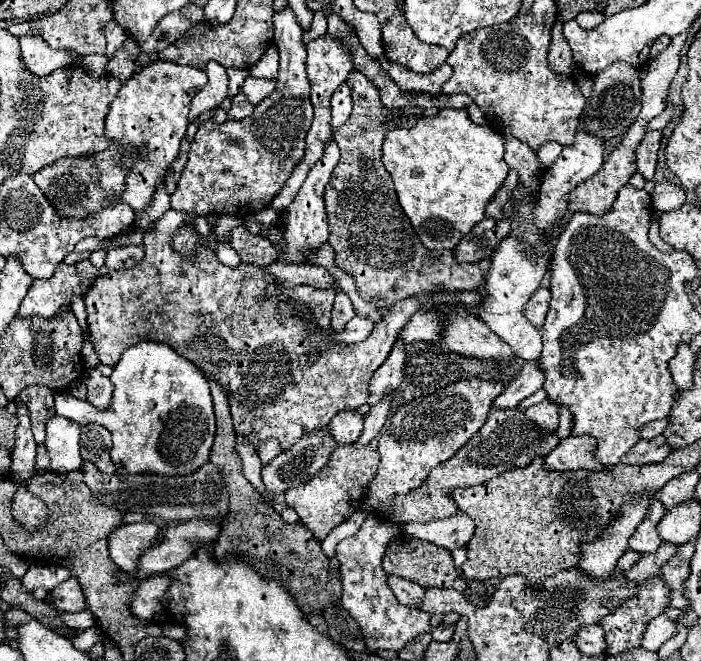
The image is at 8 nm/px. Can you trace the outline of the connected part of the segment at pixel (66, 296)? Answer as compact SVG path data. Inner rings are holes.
M60 263L52 279L36 279L26 297L22 299L16 317L42 317L54 319L60 311L70 309L74 297L86 297L92 285L84 285L80 281L80 273L74 263Z

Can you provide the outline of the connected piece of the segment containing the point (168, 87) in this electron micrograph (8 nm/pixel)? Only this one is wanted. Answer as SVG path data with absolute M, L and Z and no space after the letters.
M158 61L156 65L150 65L146 71L142 71L138 79L128 79L116 95L114 103L110 103L110 111L106 115L106 135L110 135L110 139L114 141L122 141L126 151L140 151L142 145L146 145L148 149L148 155L144 159L136 157L134 171L126 181L124 201L134 211L150 203L154 187L164 177L168 165L176 159L180 139L186 135L188 127L188 99L194 97L206 85L206 81L208 75L202 69Z

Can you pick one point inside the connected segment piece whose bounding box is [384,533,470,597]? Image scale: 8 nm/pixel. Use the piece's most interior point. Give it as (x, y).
(424, 563)

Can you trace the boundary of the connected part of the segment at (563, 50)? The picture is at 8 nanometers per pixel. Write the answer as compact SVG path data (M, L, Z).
M556 17L556 23L552 27L552 43L550 43L550 53L548 53L548 63L550 63L552 71L556 71L556 73L572 75L576 70L570 45L568 45L568 41L562 35L560 17Z

